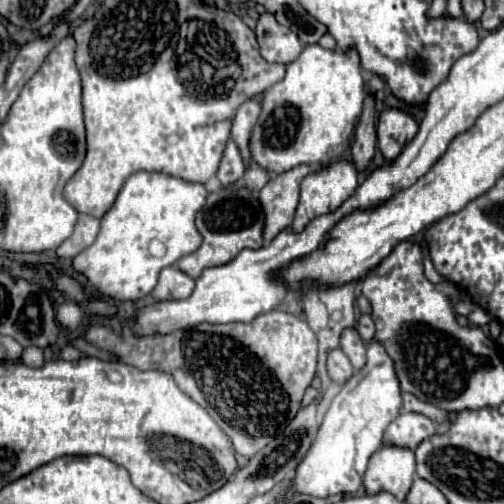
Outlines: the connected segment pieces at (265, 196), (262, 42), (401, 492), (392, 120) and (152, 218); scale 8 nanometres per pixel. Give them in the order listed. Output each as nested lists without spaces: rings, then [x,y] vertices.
[[[301,164],[279,174],[275,180],[269,180],[259,192],[259,204],[265,212],[263,240],[271,242],[281,230],[291,228],[295,206],[299,202],[299,184],[301,180],[313,172],[311,166]]]
[[[263,12],[259,16],[255,34],[261,48],[261,56],[267,62],[277,62],[287,66],[295,62],[303,50],[297,34],[293,34],[293,30],[289,30],[287,26],[281,26],[271,12]]]
[[[383,444],[369,460],[363,484],[367,494],[391,492],[405,500],[415,476],[415,454],[411,448]]]
[[[397,108],[385,110],[377,124],[377,138],[383,156],[393,160],[403,150],[403,146],[413,140],[417,130],[417,120],[411,114]]]
[[[135,172],[121,188],[113,208],[101,218],[97,240],[73,258],[73,268],[111,298],[139,300],[147,296],[163,268],[201,246],[203,238],[195,226],[195,216],[205,206],[207,194],[203,184],[163,172]]]

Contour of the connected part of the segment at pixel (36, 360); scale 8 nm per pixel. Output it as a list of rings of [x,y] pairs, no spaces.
[[[29,346],[29,348],[25,348],[19,360],[21,360],[23,364],[27,364],[27,366],[33,366],[33,368],[39,368],[39,366],[43,366],[43,364],[45,364],[43,350],[41,350],[41,348],[37,348],[37,346]]]

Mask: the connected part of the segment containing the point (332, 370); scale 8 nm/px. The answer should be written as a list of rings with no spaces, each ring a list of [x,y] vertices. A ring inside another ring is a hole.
[[[341,348],[329,352],[329,358],[327,358],[327,370],[329,370],[331,380],[333,380],[335,384],[339,384],[339,386],[343,386],[343,384],[355,374],[355,370],[353,370],[349,358],[343,354]]]

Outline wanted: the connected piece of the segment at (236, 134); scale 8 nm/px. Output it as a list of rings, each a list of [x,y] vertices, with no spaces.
[[[251,98],[249,102],[245,102],[235,118],[233,118],[233,128],[231,128],[231,138],[233,142],[237,144],[241,156],[243,156],[243,162],[245,162],[245,168],[249,168],[251,164],[251,154],[249,154],[249,138],[251,138],[251,130],[259,118],[259,112],[261,112],[261,104],[257,98]]]

